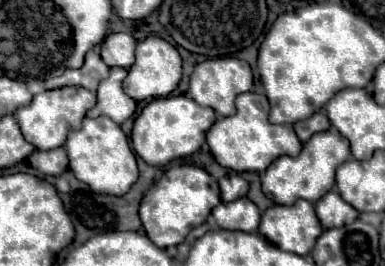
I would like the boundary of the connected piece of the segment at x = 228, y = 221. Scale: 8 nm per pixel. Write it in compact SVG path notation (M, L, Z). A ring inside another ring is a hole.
M238 198L234 202L220 202L212 216L220 228L226 230L242 230L242 232L256 232L260 226L260 210L248 198Z

